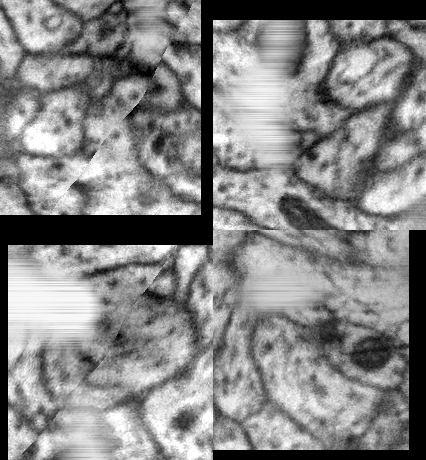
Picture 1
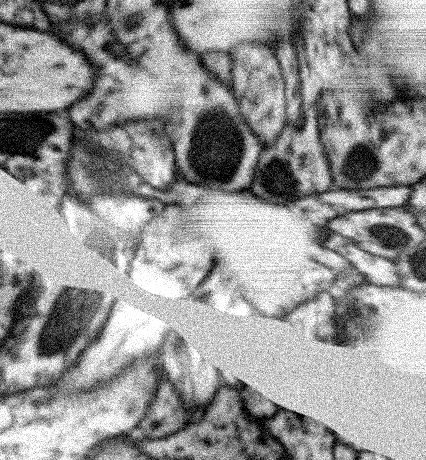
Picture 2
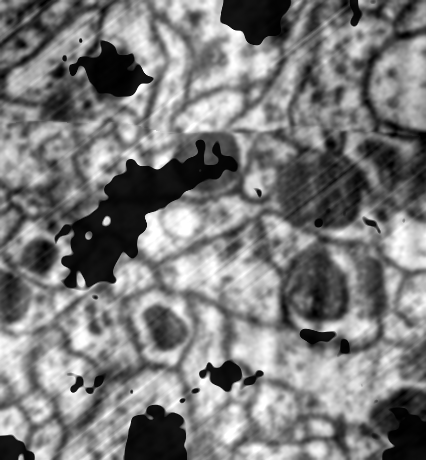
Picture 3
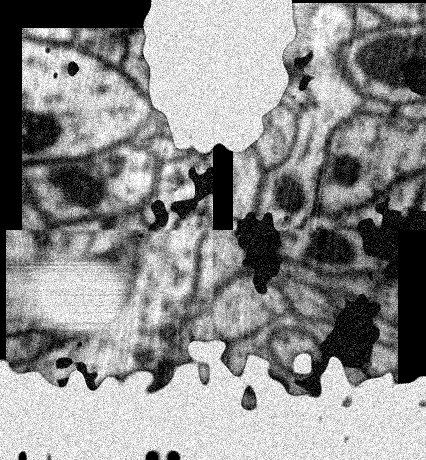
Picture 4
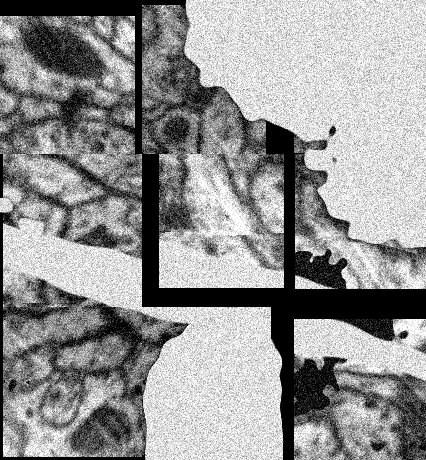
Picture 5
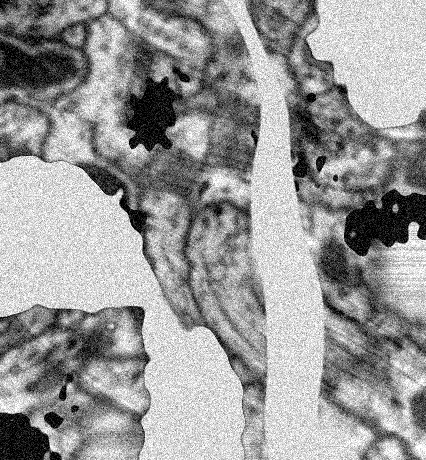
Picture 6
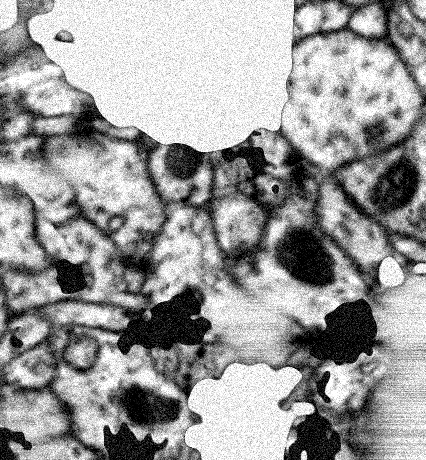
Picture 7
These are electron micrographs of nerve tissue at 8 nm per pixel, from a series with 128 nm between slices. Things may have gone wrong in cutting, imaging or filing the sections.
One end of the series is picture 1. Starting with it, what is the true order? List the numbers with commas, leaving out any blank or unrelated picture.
1, 7, 5, 4, 6, 2, 3

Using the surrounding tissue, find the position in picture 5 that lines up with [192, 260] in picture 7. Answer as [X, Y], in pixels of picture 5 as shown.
[233, 216]

